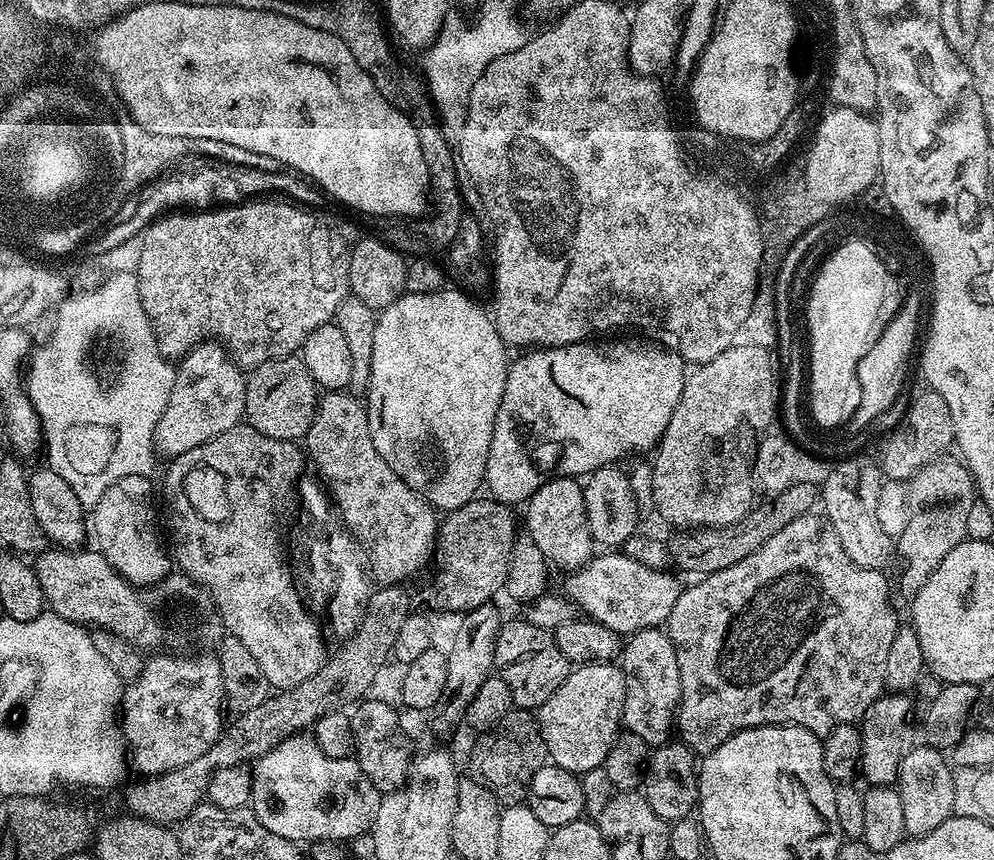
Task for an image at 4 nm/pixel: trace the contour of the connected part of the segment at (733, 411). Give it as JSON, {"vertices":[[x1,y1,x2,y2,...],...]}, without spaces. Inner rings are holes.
{"vertices":[[733,342,718,358,695,365,687,373,682,398,670,418,672,428,704,428,704,432,728,432,733,424,748,421,749,424,764,424,772,415,772,407,781,407,781,377,776,377,777,365,772,365,772,356,760,344]]}

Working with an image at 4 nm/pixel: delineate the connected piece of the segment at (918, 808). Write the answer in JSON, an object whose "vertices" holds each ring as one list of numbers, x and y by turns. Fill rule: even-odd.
{"vertices":[[909,747,900,767,900,777,894,785,902,798,902,815,906,817,905,833,909,837,925,836,954,815,953,765,939,748]]}

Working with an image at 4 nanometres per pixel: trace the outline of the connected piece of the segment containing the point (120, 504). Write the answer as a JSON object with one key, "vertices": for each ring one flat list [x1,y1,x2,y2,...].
{"vertices":[[126,474,126,478,118,478,106,494,90,512,90,532,96,535,95,547,127,580,137,586,154,586,168,572,170,556,164,553,160,540,156,537,156,524,152,521,152,484,148,476,142,474]]}

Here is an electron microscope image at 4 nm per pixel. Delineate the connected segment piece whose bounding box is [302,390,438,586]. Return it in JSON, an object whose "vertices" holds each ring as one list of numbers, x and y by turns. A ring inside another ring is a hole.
{"vertices":[[348,390,325,391,316,401,316,413,310,422,310,430,304,435,302,444,306,449,307,459,311,463,313,460,317,470,320,471,321,478,319,479,326,485,335,511,336,508,340,511,345,526,349,528,345,529,358,541,371,575,375,579,377,576,381,580,379,582,381,585,396,586,404,582,407,576,414,575,427,560,429,563,433,559,438,512,413,488,406,486,406,482,402,482,402,478,398,478,398,474,390,470,386,458,378,454,370,438,367,407,361,401,359,404,355,399,359,400]]}

